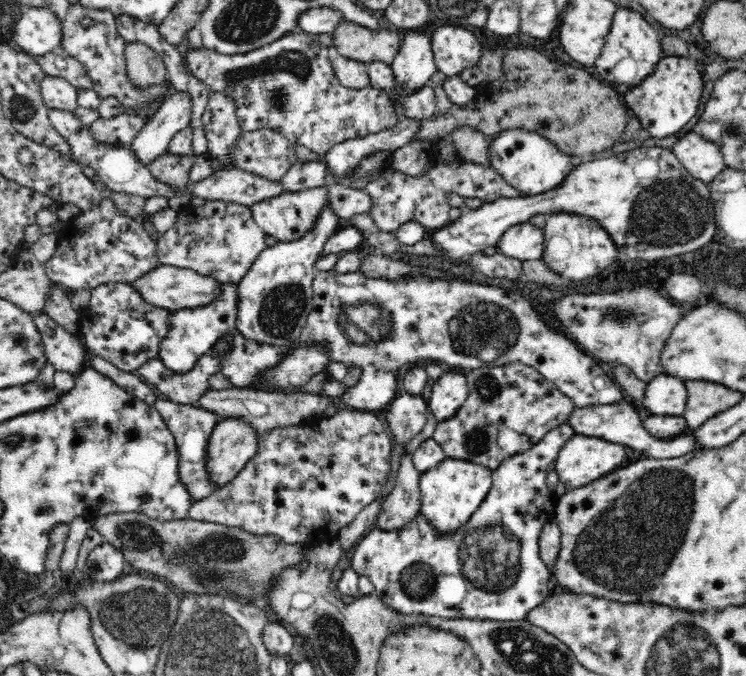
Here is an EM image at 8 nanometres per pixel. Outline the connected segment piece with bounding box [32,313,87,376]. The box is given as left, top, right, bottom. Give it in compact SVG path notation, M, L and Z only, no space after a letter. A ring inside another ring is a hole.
M34 316L35 324L41 334L44 354L55 370L69 372L76 376L83 370L86 362L86 350L77 335L68 332L48 316Z

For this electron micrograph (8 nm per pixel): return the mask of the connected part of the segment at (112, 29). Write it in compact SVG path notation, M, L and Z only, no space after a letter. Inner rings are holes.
M80 3L71 5L68 9L66 18L61 24L61 46L66 55L78 59L84 64L86 72L92 79L93 89L100 95L101 99L114 97L120 101L123 107L133 113L145 112L146 108L158 105L164 98L168 98L173 89L169 82L164 82L155 87L147 89L136 89L126 76L126 61L124 52L127 43L124 37L117 31L117 18L108 10L94 10L83 7ZM88 17L96 25L92 29L84 27L80 23L80 18Z

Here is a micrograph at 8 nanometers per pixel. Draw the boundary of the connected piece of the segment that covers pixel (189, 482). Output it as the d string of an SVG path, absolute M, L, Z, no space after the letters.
M156 399L153 405L159 410L170 432L175 436L179 455L179 475L189 494L198 501L208 498L218 486L211 480L208 469L205 467L207 446L212 428L218 424L220 416L194 404L180 404L172 400Z

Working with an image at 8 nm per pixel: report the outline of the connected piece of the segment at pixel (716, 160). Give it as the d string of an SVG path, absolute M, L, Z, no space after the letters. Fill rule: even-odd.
M693 130L682 136L671 151L689 174L705 183L712 182L725 167L720 147Z

